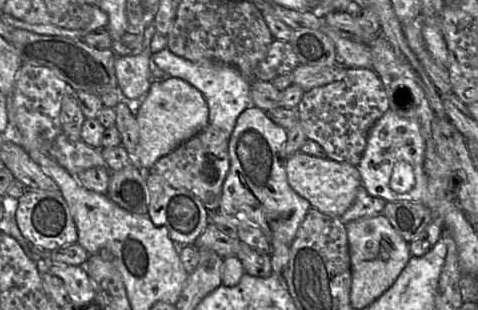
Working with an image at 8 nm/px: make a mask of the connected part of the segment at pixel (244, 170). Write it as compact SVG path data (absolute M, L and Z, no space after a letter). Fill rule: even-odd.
M249 105L237 118L229 139L230 168L222 188L220 205L217 211L258 227L269 239L291 245L297 231L312 207L309 201L298 195L289 185L286 175L285 144L287 131L275 124L260 108Z

